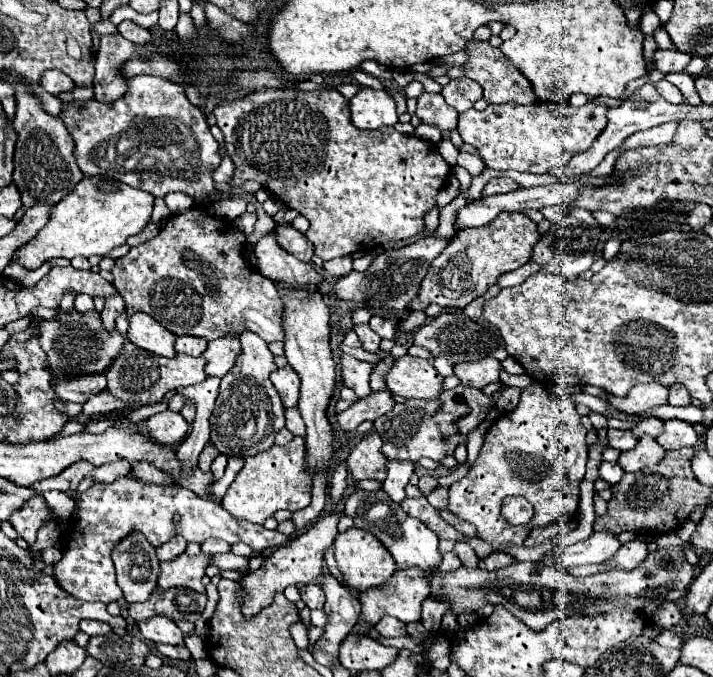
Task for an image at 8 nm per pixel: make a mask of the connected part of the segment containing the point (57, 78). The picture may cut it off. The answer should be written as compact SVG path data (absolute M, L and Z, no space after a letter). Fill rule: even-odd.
M46 71L42 77L40 77L40 85L52 93L52 95L58 95L60 91L70 91L74 87L72 79L68 75L64 75L62 71Z

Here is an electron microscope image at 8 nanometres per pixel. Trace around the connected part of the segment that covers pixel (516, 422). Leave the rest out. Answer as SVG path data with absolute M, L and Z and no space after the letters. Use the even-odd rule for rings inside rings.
M532 381L526 389L522 389L520 403L514 411L502 415L484 435L484 445L480 449L478 459L470 467L468 475L460 481L450 485L450 497L448 497L448 509L458 515L460 519L472 523L476 527L476 537L490 543L492 551L500 551L502 545L522 545L528 537L530 529L534 527L546 527L562 517L562 523L572 521L578 513L578 493L580 493L580 481L584 479L588 463L588 447L586 447L586 429L580 423L580 415L576 413L576 405L572 397L564 395L552 395L548 393L540 383ZM508 495L520 495L526 497L534 507L534 517L530 519L530 525L514 527L510 525L500 509L502 501Z

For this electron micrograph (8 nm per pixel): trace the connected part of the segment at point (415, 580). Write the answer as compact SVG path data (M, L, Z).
M406 569L406 571L396 571L384 585L380 585L380 589L368 589L360 593L360 605L362 605L362 613L356 621L356 625L352 627L350 633L354 635L368 635L372 627L376 627L376 623L390 615L400 619L402 623L412 623L420 619L420 607L422 601L428 597L428 575L432 571L430 569Z

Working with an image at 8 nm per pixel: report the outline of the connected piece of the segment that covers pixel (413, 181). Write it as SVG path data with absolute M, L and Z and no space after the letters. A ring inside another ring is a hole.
M264 89L264 91L256 91L240 101L234 103L222 103L218 105L214 111L216 117L216 125L220 127L220 131L224 133L224 147L234 163L234 175L230 179L230 187L242 187L244 181L256 181L260 183L264 189L268 189L274 197L282 199L282 203L290 209L296 209L300 215L304 215L310 221L310 229L306 231L306 237L310 243L314 243L314 253L318 257L322 257L324 261L336 259L336 257L344 257L356 251L366 251L366 249L376 249L382 247L384 243L390 241L400 241L400 239L408 239L414 237L418 233L424 231L426 223L424 223L424 215L436 205L436 195L438 191L446 185L448 175L450 175L450 165L440 157L436 143L414 137L414 135L402 135L398 133L394 127L382 127L376 130L360 130L356 129L350 121L350 109L348 109L348 101L336 91L336 89L320 89L318 93L310 93L310 91L298 91L298 89Z

